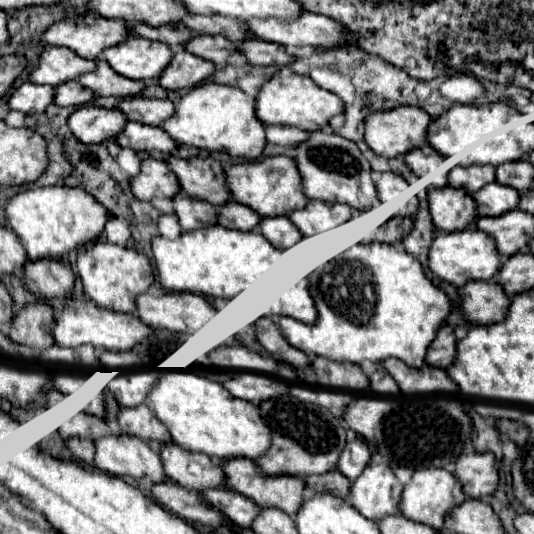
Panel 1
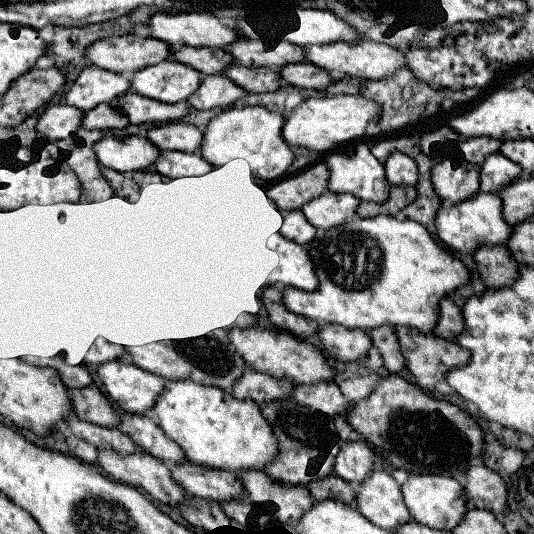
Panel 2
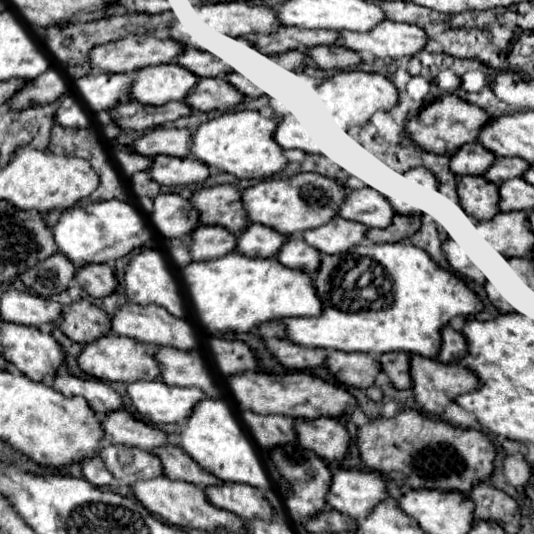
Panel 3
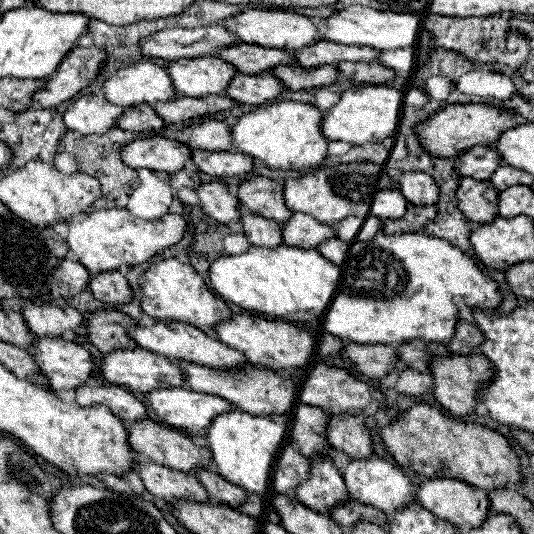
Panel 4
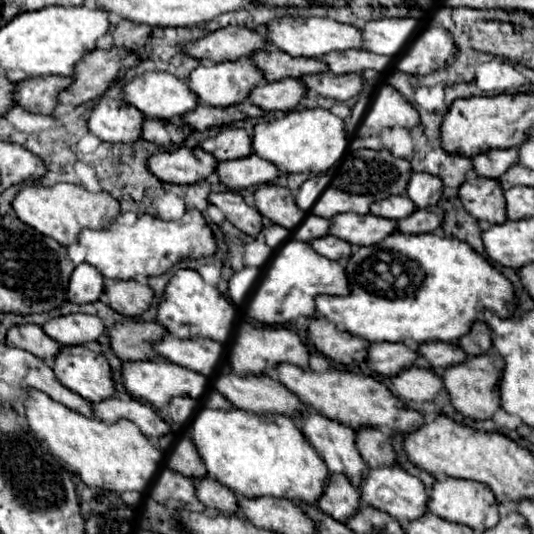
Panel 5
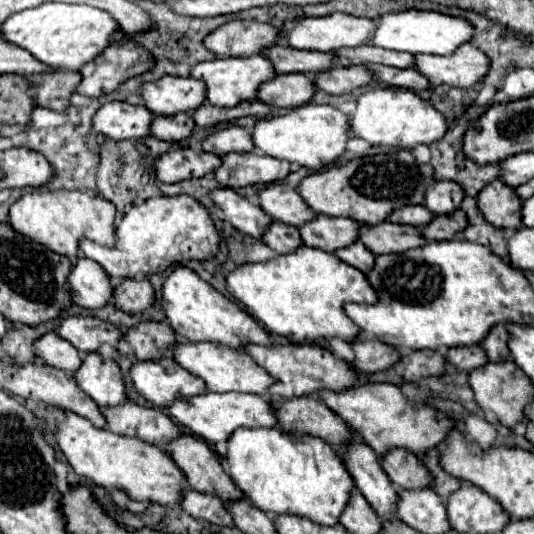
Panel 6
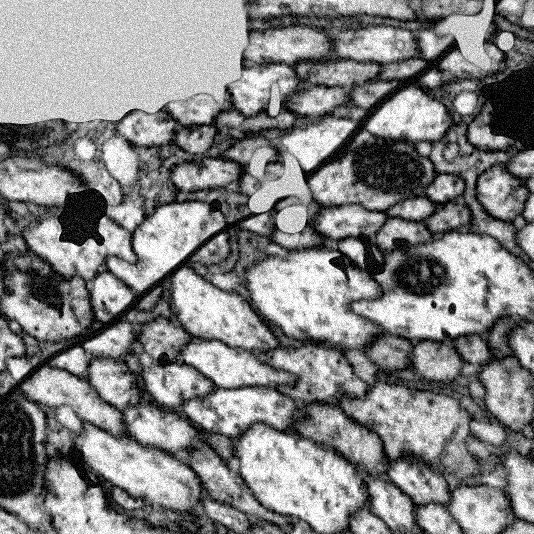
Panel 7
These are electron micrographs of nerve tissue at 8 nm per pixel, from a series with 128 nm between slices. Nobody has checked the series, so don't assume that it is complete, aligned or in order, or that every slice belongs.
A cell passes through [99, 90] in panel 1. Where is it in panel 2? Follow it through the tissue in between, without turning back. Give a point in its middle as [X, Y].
[139, 110]

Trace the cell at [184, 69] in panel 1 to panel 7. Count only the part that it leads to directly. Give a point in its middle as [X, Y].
[318, 101]

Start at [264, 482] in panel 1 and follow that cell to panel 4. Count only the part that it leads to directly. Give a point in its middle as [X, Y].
[310, 527]

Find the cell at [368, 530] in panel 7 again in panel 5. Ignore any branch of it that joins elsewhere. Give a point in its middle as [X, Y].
[340, 502]

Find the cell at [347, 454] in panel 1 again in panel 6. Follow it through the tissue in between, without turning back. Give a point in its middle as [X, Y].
[424, 511]

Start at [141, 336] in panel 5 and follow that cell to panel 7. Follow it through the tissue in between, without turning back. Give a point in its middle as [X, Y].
[163, 339]

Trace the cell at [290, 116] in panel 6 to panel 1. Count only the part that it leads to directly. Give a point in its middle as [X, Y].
[216, 117]

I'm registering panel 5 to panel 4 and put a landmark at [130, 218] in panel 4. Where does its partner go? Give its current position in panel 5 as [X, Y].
[138, 223]

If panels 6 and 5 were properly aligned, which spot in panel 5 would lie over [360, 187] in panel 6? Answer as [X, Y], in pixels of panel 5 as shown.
[351, 183]

